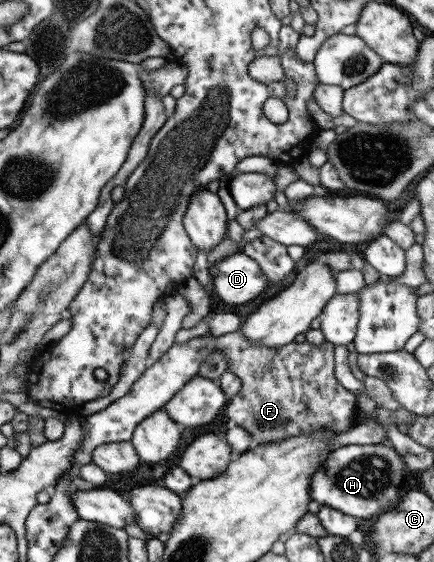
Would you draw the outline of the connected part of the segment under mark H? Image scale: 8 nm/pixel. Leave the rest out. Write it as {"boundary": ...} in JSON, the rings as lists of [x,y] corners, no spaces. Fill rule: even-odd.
{"boundary":[[[383,444],[340,446],[327,454],[321,465],[316,468],[309,478],[310,499],[321,506],[333,508],[352,516],[352,518],[372,519],[373,516],[378,516],[382,511],[394,506],[400,500],[400,492],[398,491],[402,491],[400,488],[402,480],[409,471],[404,467],[404,463],[402,463],[402,459],[396,451],[389,446]]]}

